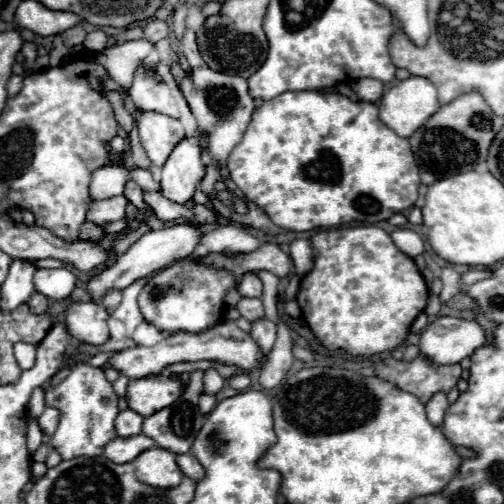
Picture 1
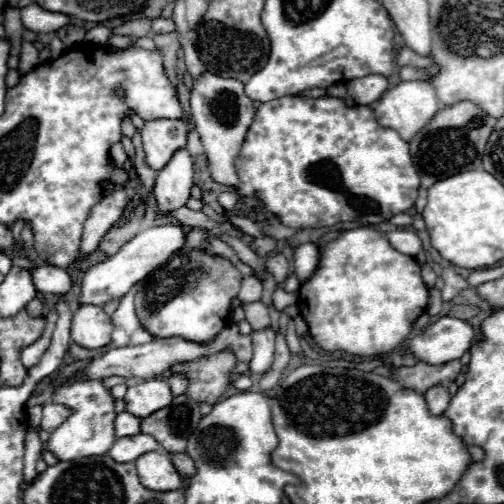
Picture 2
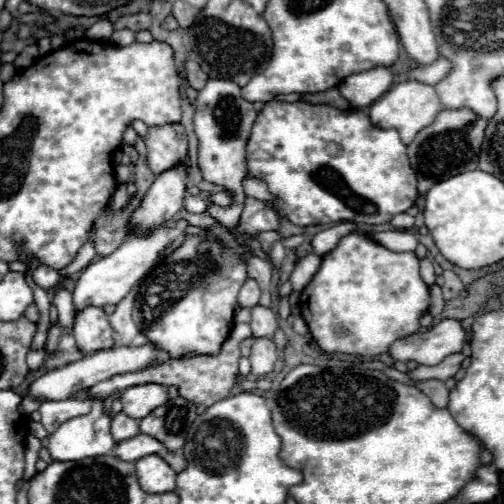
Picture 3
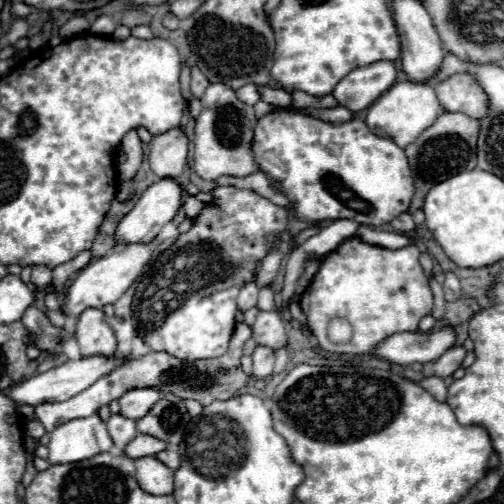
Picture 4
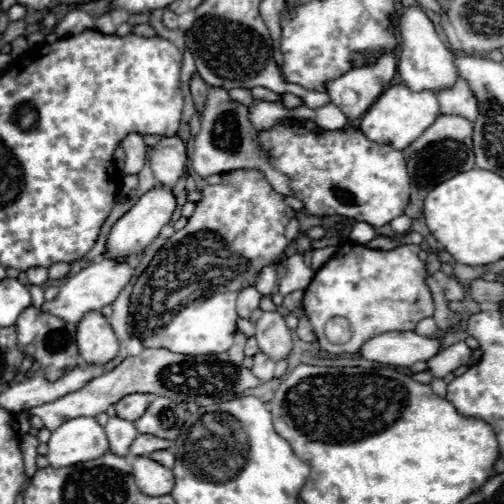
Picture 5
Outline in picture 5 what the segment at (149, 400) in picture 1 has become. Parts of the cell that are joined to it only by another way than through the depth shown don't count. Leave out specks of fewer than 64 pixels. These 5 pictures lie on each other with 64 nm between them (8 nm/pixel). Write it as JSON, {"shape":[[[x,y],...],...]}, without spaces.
{"shape":[[[140,392],[138,394],[128,394],[116,404],[116,414],[120,418],[124,418],[124,420],[132,420],[134,422],[146,412],[148,404],[150,404],[150,396],[148,394],[140,394]]]}

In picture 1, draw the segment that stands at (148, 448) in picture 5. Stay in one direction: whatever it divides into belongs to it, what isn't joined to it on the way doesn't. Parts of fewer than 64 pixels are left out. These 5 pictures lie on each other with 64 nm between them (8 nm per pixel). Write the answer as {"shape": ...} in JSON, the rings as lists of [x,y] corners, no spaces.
{"shape":[[[144,434],[138,436],[130,436],[130,438],[120,438],[116,436],[106,448],[104,448],[104,456],[108,460],[112,460],[114,464],[126,464],[132,462],[140,452],[148,450],[156,446],[156,442]]]}

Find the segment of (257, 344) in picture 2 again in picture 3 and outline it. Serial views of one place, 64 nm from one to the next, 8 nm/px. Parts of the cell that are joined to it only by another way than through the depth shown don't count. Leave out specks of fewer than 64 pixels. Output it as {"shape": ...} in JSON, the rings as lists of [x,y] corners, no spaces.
{"shape":[[[254,338],[252,344],[252,354],[250,354],[250,364],[252,364],[252,374],[254,376],[264,376],[274,370],[278,358],[278,350],[272,338]]]}

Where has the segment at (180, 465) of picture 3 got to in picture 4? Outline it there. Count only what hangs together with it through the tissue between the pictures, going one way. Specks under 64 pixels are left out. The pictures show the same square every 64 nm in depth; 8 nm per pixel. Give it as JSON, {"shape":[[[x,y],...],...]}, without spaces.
{"shape":[[[168,448],[168,450],[164,450],[164,452],[158,452],[156,458],[162,460],[162,462],[164,462],[168,468],[172,468],[172,470],[176,470],[176,468],[180,466],[180,452],[178,452],[176,448]]]}

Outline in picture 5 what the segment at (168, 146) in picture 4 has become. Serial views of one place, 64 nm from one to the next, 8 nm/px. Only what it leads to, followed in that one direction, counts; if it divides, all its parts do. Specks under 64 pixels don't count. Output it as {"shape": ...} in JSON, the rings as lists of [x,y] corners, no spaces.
{"shape":[[[164,136],[150,152],[150,168],[160,184],[174,186],[188,164],[186,144],[180,136]]]}

